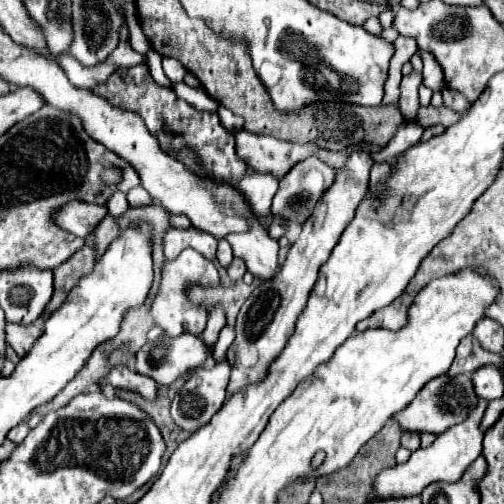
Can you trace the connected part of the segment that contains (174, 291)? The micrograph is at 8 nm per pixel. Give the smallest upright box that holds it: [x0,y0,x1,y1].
[150,249,220,337]

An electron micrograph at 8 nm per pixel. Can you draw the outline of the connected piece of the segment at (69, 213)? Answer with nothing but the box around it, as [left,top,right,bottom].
[52,199,108,237]

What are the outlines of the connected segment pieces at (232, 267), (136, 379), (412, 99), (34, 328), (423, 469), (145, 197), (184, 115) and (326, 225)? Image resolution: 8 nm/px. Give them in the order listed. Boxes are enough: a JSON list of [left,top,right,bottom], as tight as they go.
[[228,259,246,283],[98,367,156,401],[400,73,422,119],[6,319,42,357],[372,399,486,499],[127,186,153,207],[94,65,246,181],[226,151,372,395]]

